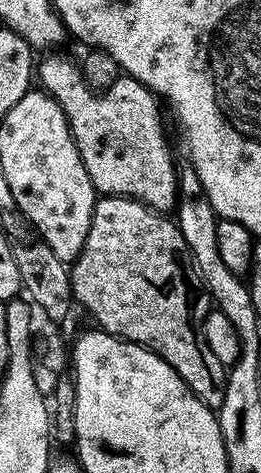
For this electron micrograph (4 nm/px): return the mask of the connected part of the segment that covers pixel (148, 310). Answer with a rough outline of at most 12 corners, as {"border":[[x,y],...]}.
{"border":[[95,202],[71,292],[210,409],[227,369],[179,226]]}

